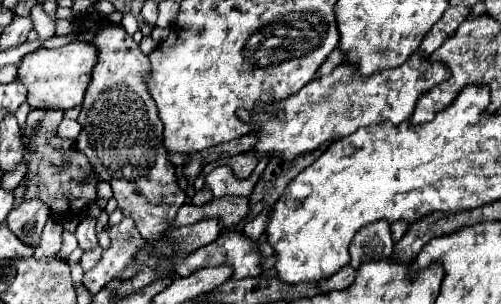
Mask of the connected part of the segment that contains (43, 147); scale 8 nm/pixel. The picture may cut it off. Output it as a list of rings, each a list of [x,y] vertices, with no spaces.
[[[31,110],[27,122],[21,130],[23,140],[23,162],[27,166],[27,192],[23,200],[39,198],[49,206],[51,218],[59,222],[67,222],[77,218],[85,206],[97,200],[97,182],[99,176],[91,168],[89,160],[81,152],[73,140],[65,140],[57,136],[57,124],[63,120],[61,110]]]

